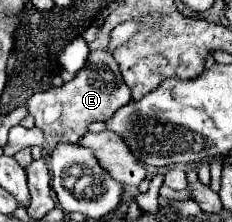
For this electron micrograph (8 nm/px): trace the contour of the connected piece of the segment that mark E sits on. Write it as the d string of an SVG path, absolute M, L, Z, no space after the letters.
M93 50L87 66L77 72L71 82L65 82L61 88L49 88L33 94L27 102L27 112L35 118L35 126L45 132L47 142L43 144L43 150L49 154L59 140L79 142L91 122L107 122L129 100L131 90L123 82L123 76L111 54Z

